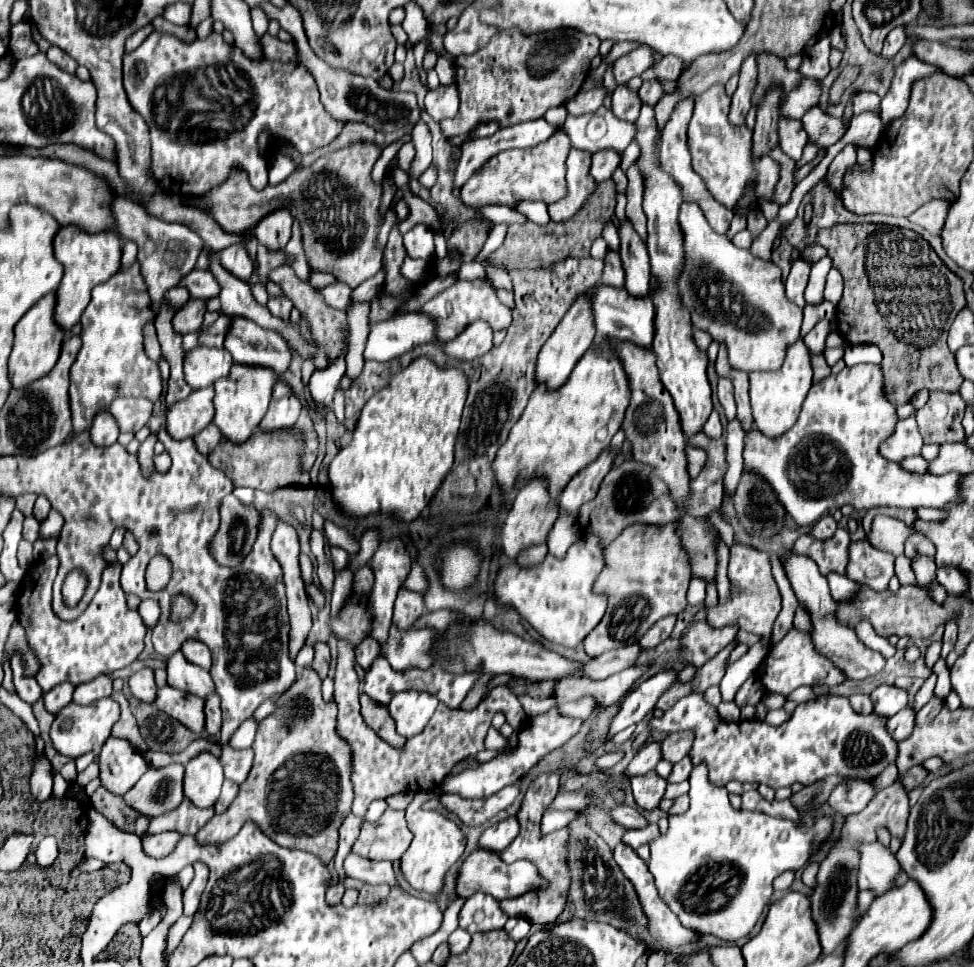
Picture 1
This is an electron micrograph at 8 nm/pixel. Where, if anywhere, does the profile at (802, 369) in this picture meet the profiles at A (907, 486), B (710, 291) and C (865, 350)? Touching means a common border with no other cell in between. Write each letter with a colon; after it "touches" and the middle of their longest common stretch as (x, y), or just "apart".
A: touches (792, 425)
B: touches (782, 361)
C: apart

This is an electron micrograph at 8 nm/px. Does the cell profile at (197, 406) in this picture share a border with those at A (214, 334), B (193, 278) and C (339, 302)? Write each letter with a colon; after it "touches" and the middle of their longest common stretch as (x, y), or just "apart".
A: apart
B: apart
C: apart

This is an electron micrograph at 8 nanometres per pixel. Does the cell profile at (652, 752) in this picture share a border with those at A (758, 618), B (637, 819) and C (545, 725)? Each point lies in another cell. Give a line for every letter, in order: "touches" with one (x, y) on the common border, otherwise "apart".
A: apart
B: apart
C: apart

